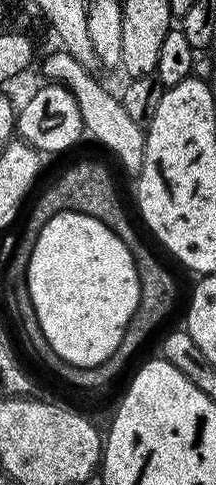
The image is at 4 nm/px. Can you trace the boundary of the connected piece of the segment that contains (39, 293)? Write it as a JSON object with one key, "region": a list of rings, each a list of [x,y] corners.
{"region":[[[64,212],[53,216],[41,228],[31,249],[31,259],[25,275],[27,295],[33,300],[35,315],[45,340],[69,364],[86,368],[99,366],[121,344],[129,320],[139,303],[139,273],[129,248],[101,220],[89,214]]]}

